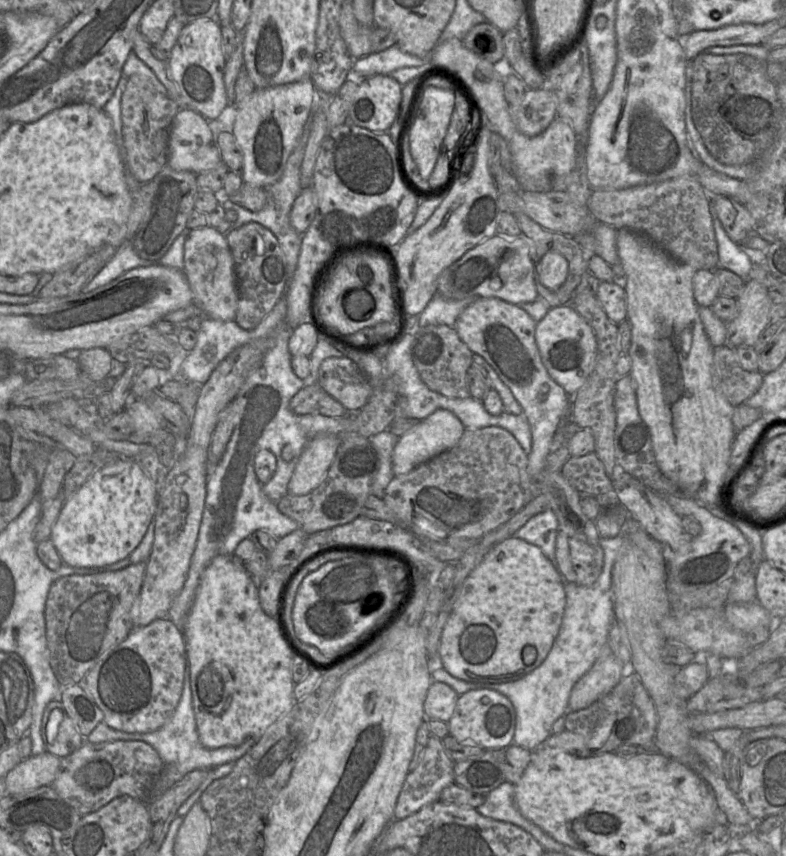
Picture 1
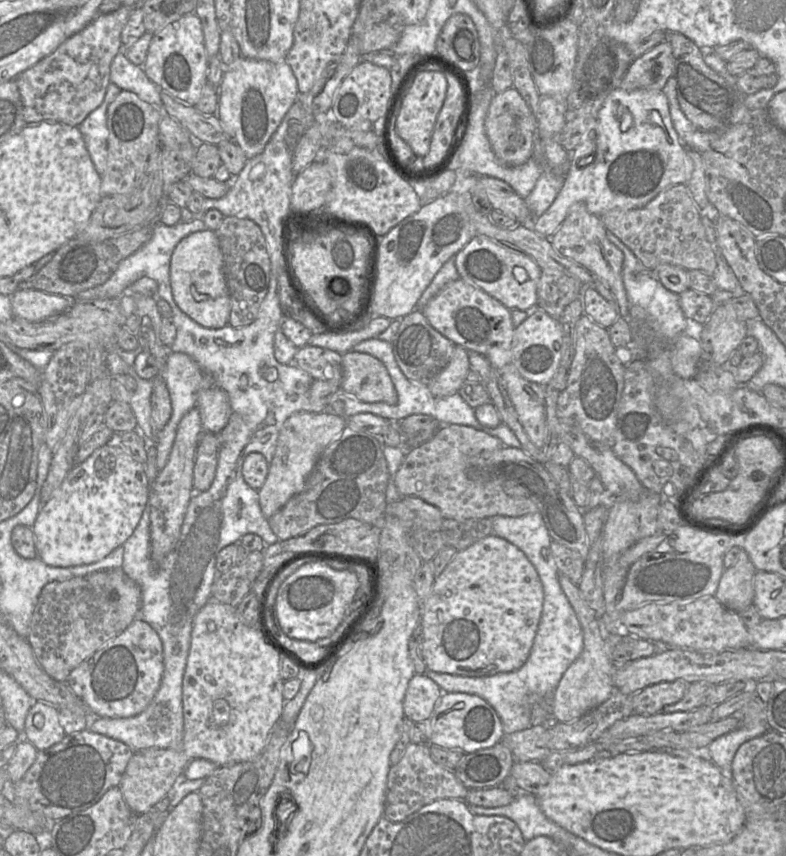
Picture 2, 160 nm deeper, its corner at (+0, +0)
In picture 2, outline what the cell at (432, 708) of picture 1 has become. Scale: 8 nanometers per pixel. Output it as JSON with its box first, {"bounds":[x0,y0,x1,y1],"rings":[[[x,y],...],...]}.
{"bounds":[403,673,443,723],"rings":[[[416,673],[409,681],[403,699],[404,715],[415,723],[428,720],[443,691],[424,673]]]}

